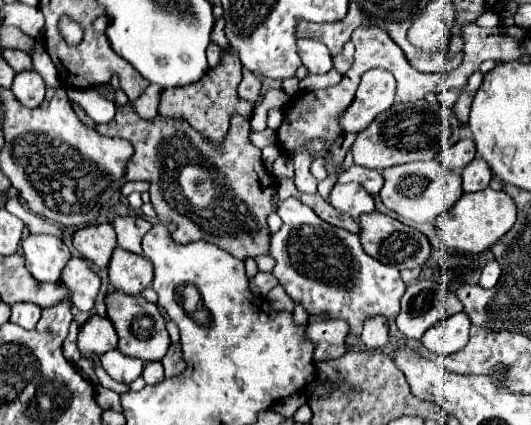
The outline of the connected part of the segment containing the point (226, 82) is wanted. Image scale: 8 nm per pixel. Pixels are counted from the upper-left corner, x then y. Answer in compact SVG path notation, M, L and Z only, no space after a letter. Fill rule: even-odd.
M235 52L221 54L221 64L217 68L209 68L209 72L197 84L163 90L159 114L185 118L205 140L209 140L211 144L221 144L229 132L229 118L233 114L245 116L248 120L253 114L254 105L237 96L237 86L241 82L241 68L243 66L237 60Z

